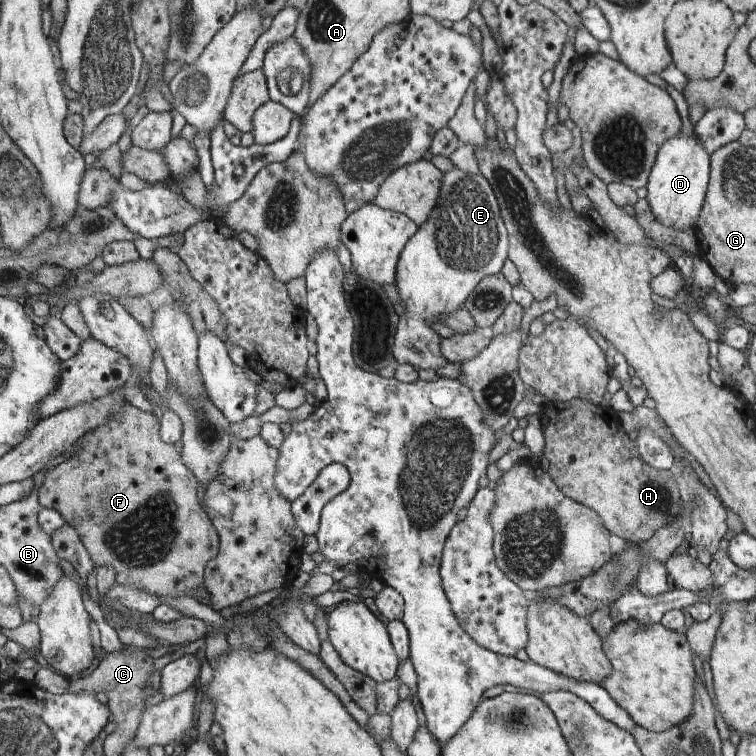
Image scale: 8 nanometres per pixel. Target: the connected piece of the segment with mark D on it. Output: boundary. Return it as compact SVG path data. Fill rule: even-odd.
M681 132L676 137L666 140L658 150L654 167L647 181L651 212L666 227L674 229L694 228L698 221L711 174L711 154L699 142L696 134L684 136Z

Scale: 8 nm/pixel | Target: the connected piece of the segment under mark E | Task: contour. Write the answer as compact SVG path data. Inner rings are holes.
M453 168L446 172L441 185L440 196L429 218L420 226L417 235L405 245L397 265L395 285L405 304L406 313L400 317L396 342L394 342L394 358L397 364L411 364L415 369L434 369L443 373L448 360L442 358L440 338L432 328L430 320L438 320L440 314L460 310L472 290L489 275L496 275L506 268L506 260L510 260L510 236L502 217L501 204L497 192L484 176Z

